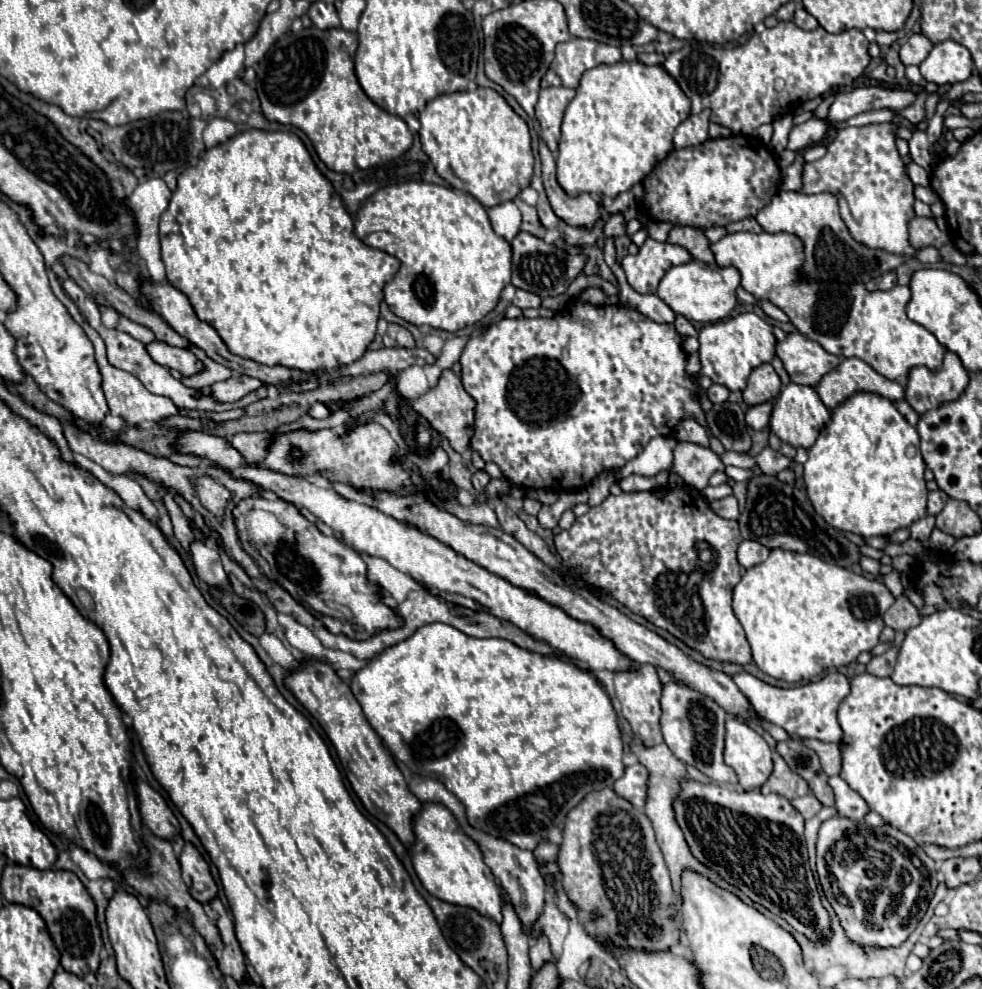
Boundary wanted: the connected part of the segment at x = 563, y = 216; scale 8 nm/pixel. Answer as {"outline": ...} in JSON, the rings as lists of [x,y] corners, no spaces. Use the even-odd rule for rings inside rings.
{"outline":[[[540,140],[540,156],[542,156],[542,180],[554,214],[560,220],[568,222],[568,226],[588,228],[588,230],[594,228],[596,222],[602,218],[600,202],[590,194],[568,198],[568,194],[564,194],[564,190],[556,182],[556,162],[552,158],[552,152],[542,140]]]}

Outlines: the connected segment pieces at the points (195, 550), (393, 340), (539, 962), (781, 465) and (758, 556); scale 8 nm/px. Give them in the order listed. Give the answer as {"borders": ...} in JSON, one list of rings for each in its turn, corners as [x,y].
{"borders":[[[[196,540],[190,546],[190,554],[192,554],[194,568],[200,580],[204,580],[210,586],[220,586],[220,588],[228,584],[228,574],[222,568],[218,550],[210,550],[200,540]]],[[[388,324],[382,338],[384,338],[384,346],[396,346],[396,348],[414,348],[416,346],[412,334],[398,324]]],[[[544,936],[536,938],[536,942],[532,942],[530,946],[530,962],[532,962],[532,968],[538,972],[544,964],[552,962],[552,952],[550,952],[550,944]]],[[[764,448],[764,450],[756,456],[756,462],[758,462],[758,466],[762,468],[762,472],[768,474],[768,476],[776,476],[780,470],[784,470],[784,468],[788,468],[788,466],[794,464],[792,460],[788,460],[786,456],[782,456],[780,452],[776,452],[776,450],[772,450],[772,448]]],[[[744,540],[740,546],[738,546],[738,562],[748,570],[756,564],[762,564],[766,558],[768,558],[770,550],[760,546],[758,542],[748,542]]]]}

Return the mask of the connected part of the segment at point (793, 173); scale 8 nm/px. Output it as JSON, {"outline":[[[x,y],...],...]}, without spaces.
{"outline":[[[796,152],[796,160],[792,166],[788,166],[784,172],[782,172],[782,190],[800,190],[802,188],[802,180],[800,180],[800,174],[802,174],[802,164],[804,164],[804,158],[802,152]]]}

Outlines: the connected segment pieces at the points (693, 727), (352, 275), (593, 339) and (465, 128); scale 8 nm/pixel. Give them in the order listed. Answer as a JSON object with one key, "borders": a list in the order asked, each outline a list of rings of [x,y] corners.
{"borders":[[[[670,680],[668,684],[664,684],[660,706],[662,706],[660,726],[662,726],[664,742],[672,750],[672,754],[678,760],[696,766],[702,774],[706,774],[714,782],[736,786],[738,784],[736,772],[730,766],[726,766],[722,760],[726,712],[712,698],[676,680]]],[[[248,128],[232,136],[230,140],[206,150],[206,154],[200,158],[196,166],[186,168],[178,176],[178,188],[172,194],[168,210],[160,218],[160,242],[168,282],[188,296],[196,316],[202,322],[216,328],[216,332],[220,334],[220,338],[224,340],[224,344],[232,354],[266,366],[284,366],[302,372],[320,372],[320,370],[330,372],[340,366],[352,364],[364,356],[368,344],[376,336],[382,288],[386,282],[394,278],[394,274],[400,268],[398,258],[382,250],[374,250],[354,236],[352,218],[340,204],[340,196],[334,192],[332,184],[318,172],[306,146],[294,132],[262,132],[256,128]]],[[[574,296],[562,312],[556,312],[552,318],[502,318],[494,324],[490,324],[482,334],[472,336],[460,356],[460,380],[464,390],[474,398],[476,408],[474,408],[474,434],[470,438],[470,450],[478,452],[484,462],[494,462],[500,466],[504,476],[524,488],[524,490],[538,490],[546,488],[552,492],[566,492],[566,490],[576,490],[576,488],[586,488],[596,476],[600,476],[606,470],[620,470],[626,466],[632,458],[636,458],[644,446],[654,438],[654,436],[672,436],[674,428],[686,420],[694,418],[700,426],[704,426],[708,432],[708,422],[706,416],[700,408],[700,398],[706,396],[706,390],[698,386],[696,378],[700,374],[688,374],[686,370],[688,364],[688,354],[684,352],[684,338],[674,330],[674,324],[658,324],[650,320],[648,316],[640,314],[638,310],[622,304],[606,304],[606,306],[594,306],[590,302],[580,300],[580,296]]],[[[478,88],[474,92],[454,92],[442,94],[428,102],[428,106],[420,112],[420,144],[422,150],[432,160],[436,174],[444,178],[452,188],[470,192],[480,200],[482,206],[492,208],[514,200],[524,188],[530,186],[534,172],[534,154],[530,144],[528,124],[508,106],[508,102],[492,88]]]]}

